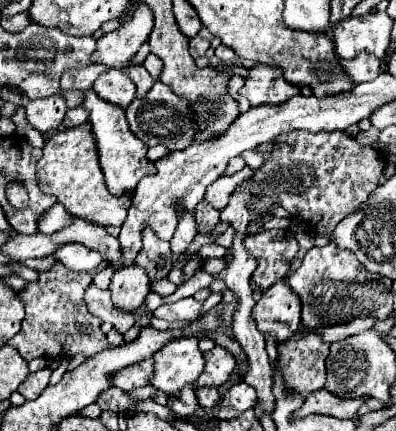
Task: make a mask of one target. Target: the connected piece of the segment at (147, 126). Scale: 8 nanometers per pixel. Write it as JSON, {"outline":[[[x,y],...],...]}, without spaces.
{"outline":[[[157,80],[153,84],[153,88],[147,92],[145,98],[133,100],[133,104],[127,108],[125,114],[127,114],[131,132],[139,140],[143,140],[147,146],[165,144],[171,152],[185,150],[197,134],[197,126],[195,126],[189,102],[185,98],[179,98],[177,94],[173,94],[173,90],[169,86],[165,86],[161,80]]]}

